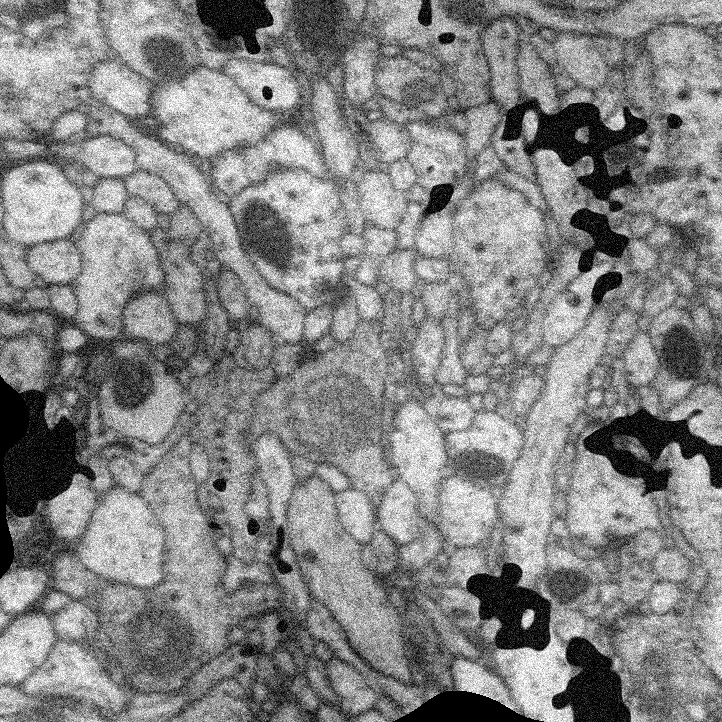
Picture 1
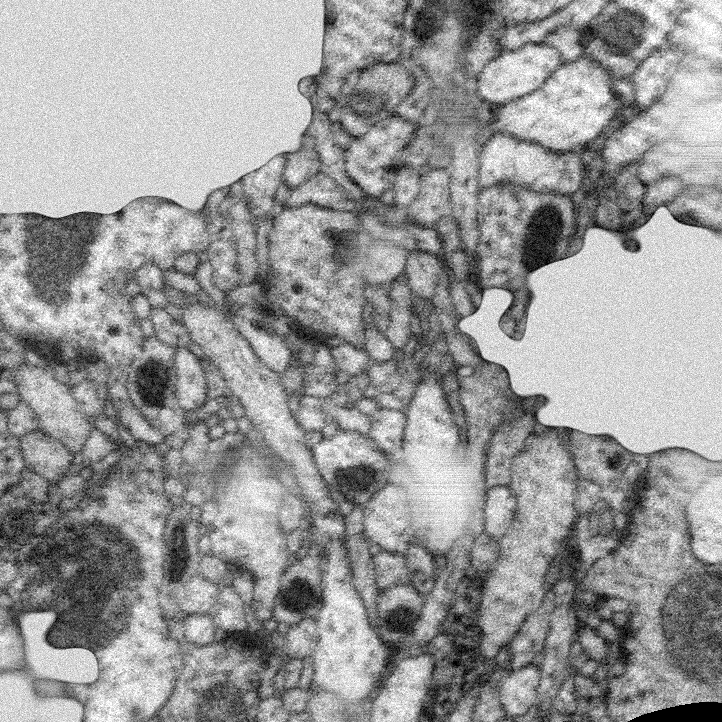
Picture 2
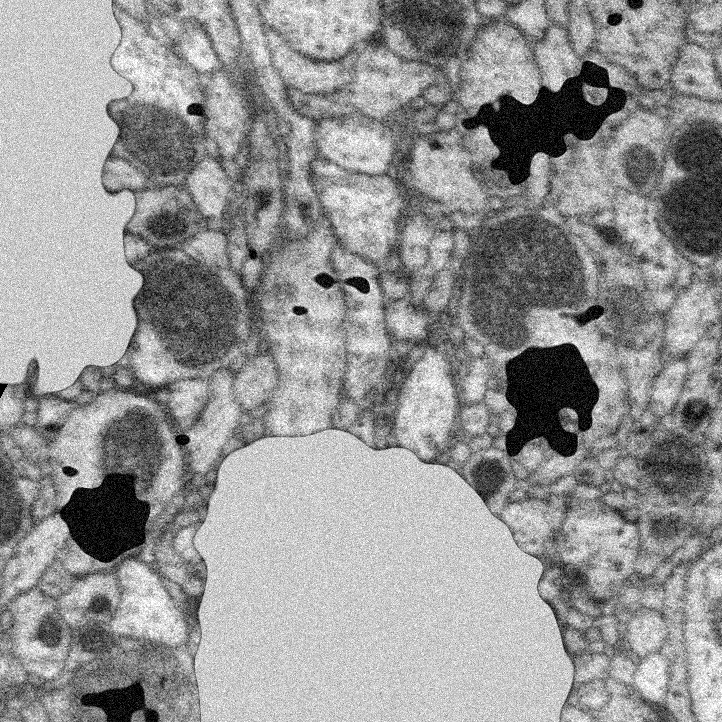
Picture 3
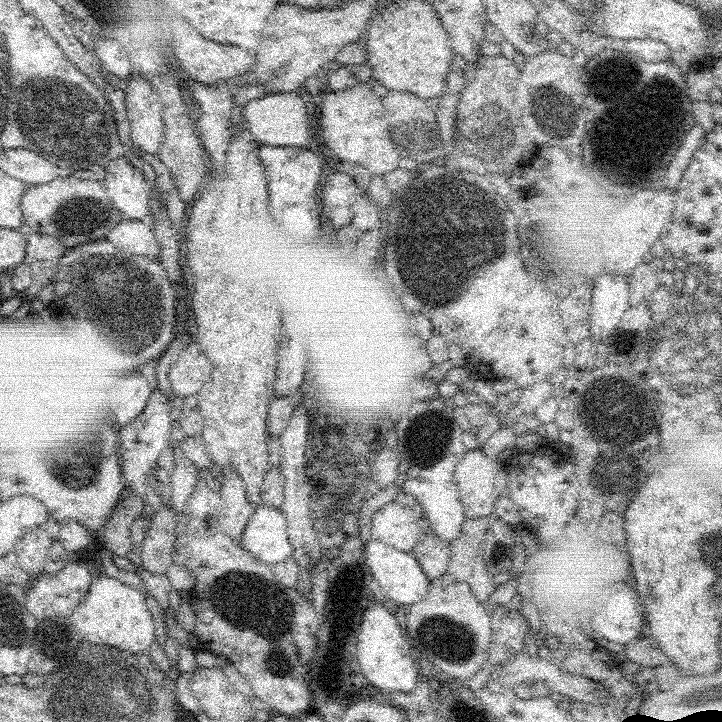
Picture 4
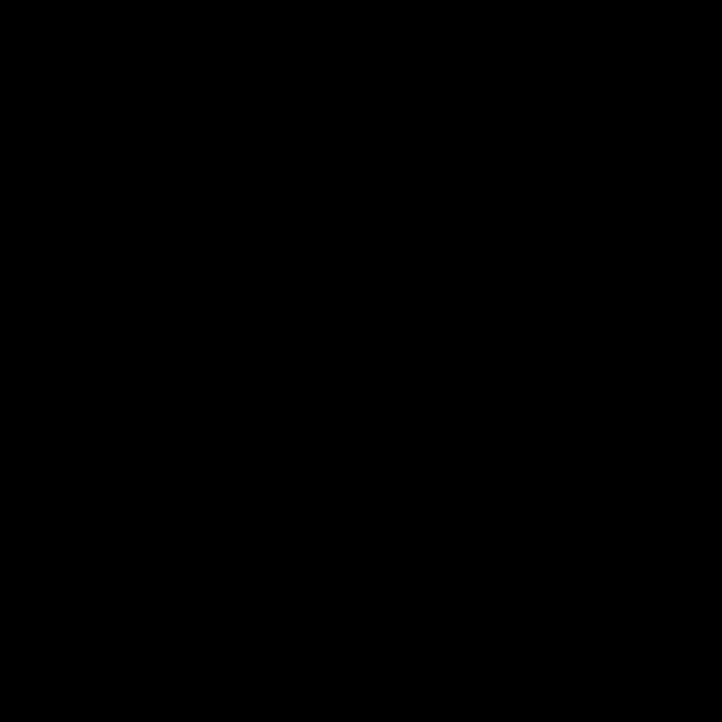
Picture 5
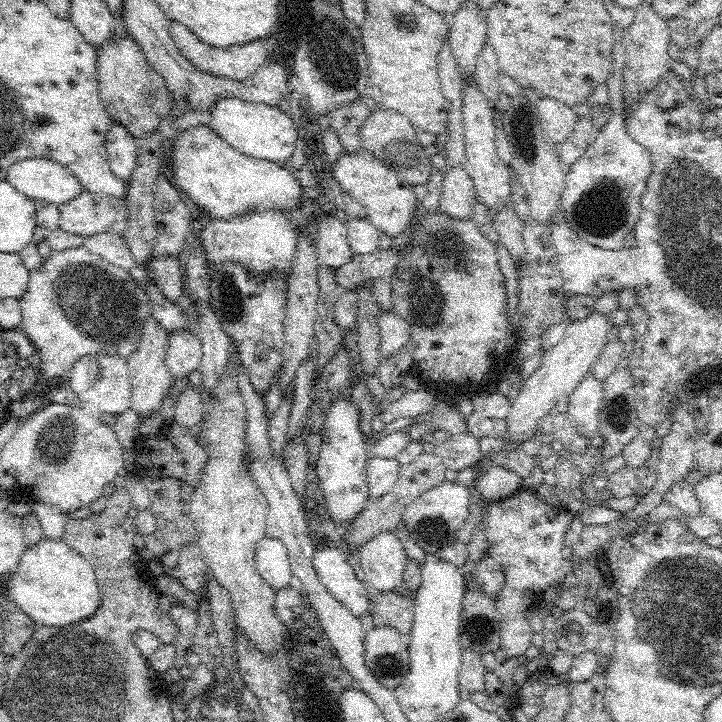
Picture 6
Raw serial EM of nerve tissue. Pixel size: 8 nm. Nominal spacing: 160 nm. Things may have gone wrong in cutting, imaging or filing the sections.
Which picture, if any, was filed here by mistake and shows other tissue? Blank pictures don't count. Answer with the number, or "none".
none

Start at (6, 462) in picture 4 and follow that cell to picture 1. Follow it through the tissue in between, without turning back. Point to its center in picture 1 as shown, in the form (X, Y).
(141, 399)

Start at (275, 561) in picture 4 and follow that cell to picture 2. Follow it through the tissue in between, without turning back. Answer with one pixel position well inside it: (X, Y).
(500, 502)

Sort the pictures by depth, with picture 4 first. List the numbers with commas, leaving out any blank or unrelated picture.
4, 3, 6, 2, 1

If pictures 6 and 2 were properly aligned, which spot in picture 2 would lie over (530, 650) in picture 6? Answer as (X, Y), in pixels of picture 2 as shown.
(248, 607)

